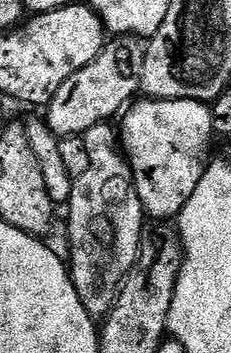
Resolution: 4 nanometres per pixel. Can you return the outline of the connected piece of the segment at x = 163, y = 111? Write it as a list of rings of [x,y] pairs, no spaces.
[[[145,98],[134,101],[120,122],[119,145],[133,169],[141,207],[150,219],[176,219],[191,200],[191,192],[195,192],[210,157],[209,145],[215,141],[212,109],[195,100]]]

